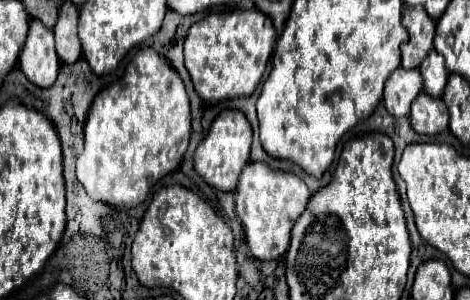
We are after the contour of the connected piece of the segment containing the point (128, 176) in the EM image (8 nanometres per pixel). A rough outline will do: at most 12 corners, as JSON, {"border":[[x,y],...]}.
{"border":[[152,48],[92,102],[76,176],[114,208],[180,166],[184,82]]}

